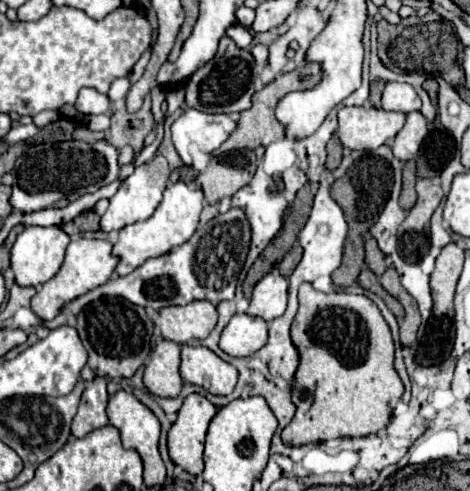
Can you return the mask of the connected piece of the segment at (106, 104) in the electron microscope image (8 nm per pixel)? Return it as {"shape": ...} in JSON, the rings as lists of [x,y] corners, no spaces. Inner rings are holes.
{"shape":[[[84,87],[84,89],[80,91],[80,95],[78,95],[76,109],[78,109],[82,115],[108,113],[108,111],[110,111],[110,99],[108,99],[108,95],[102,95],[102,93],[98,93],[96,89],[92,89],[92,87]]]}

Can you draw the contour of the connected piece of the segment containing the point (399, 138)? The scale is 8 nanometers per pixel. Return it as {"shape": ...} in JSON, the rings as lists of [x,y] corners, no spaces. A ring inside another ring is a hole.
{"shape":[[[412,111],[406,115],[406,125],[400,129],[400,133],[394,139],[394,155],[400,161],[410,161],[418,155],[418,149],[428,133],[426,117],[420,111]]]}

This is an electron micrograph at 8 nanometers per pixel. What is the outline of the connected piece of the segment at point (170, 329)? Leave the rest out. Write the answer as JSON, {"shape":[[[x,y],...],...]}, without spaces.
{"shape":[[[192,301],[188,305],[170,305],[158,311],[156,325],[164,339],[174,343],[190,343],[208,337],[218,321],[216,307],[210,301]]]}

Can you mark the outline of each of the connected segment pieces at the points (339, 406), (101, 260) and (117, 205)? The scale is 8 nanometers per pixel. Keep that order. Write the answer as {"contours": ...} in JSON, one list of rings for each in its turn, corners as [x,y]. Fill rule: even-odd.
{"contours":[[[[302,283],[298,291],[300,309],[292,321],[290,337],[298,349],[298,369],[292,383],[292,403],[296,405],[294,419],[282,431],[282,443],[300,447],[322,443],[338,437],[364,437],[378,433],[388,425],[392,409],[404,393],[404,385],[394,371],[394,343],[390,329],[380,309],[364,295],[352,293],[320,293],[310,283]]],[[[74,239],[70,241],[68,249],[66,249],[66,257],[64,263],[60,267],[60,271],[46,281],[44,285],[40,285],[38,293],[32,297],[32,311],[42,319],[42,321],[52,321],[66,303],[82,297],[84,293],[104,285],[110,275],[114,273],[116,265],[118,265],[118,257],[112,255],[112,243],[104,241],[104,239]]],[[[156,155],[148,163],[136,167],[136,171],[122,181],[116,195],[110,197],[110,207],[106,209],[106,213],[100,219],[100,229],[106,233],[108,231],[120,231],[124,225],[132,225],[136,221],[148,219],[154,213],[154,209],[158,207],[158,203],[162,201],[162,193],[166,189],[168,175],[170,175],[170,167],[162,155]]]]}

